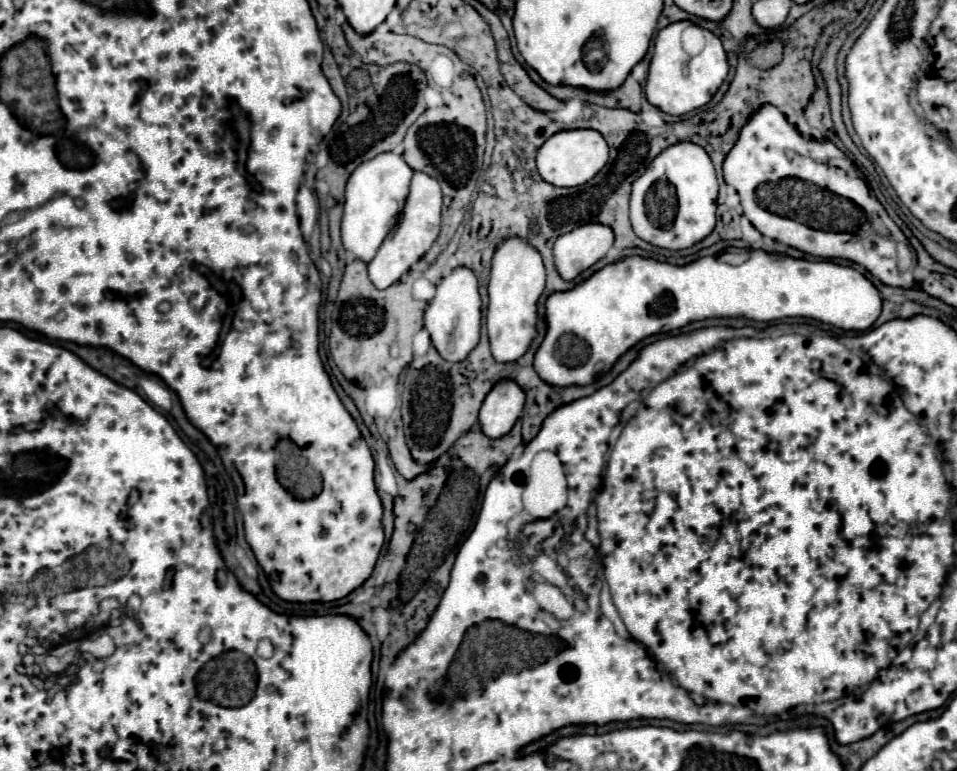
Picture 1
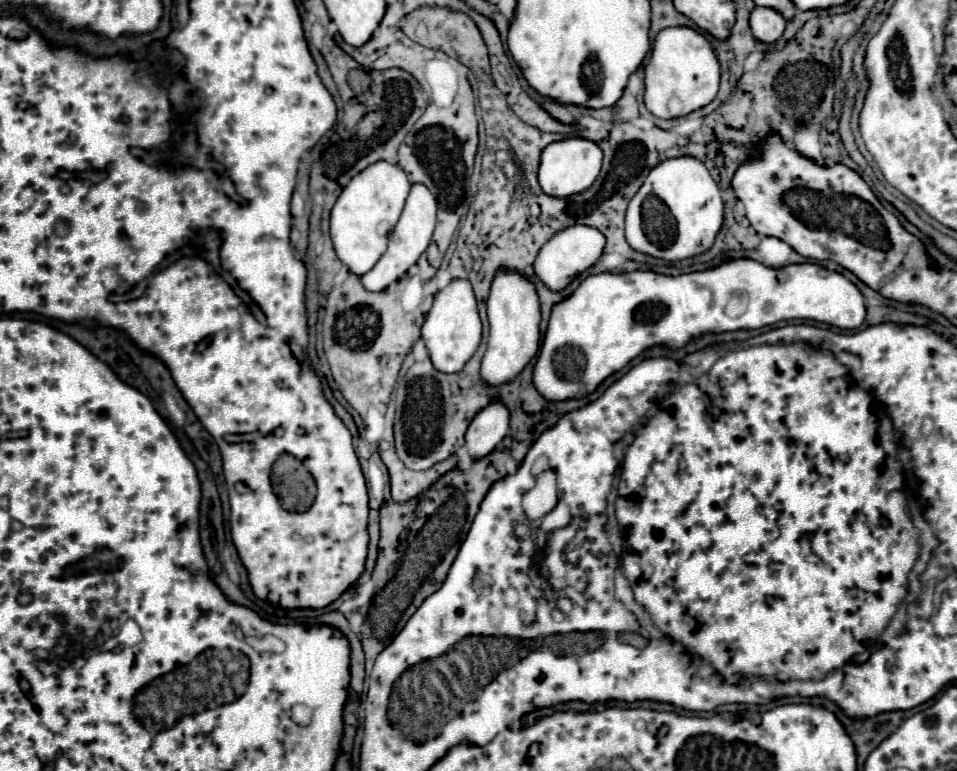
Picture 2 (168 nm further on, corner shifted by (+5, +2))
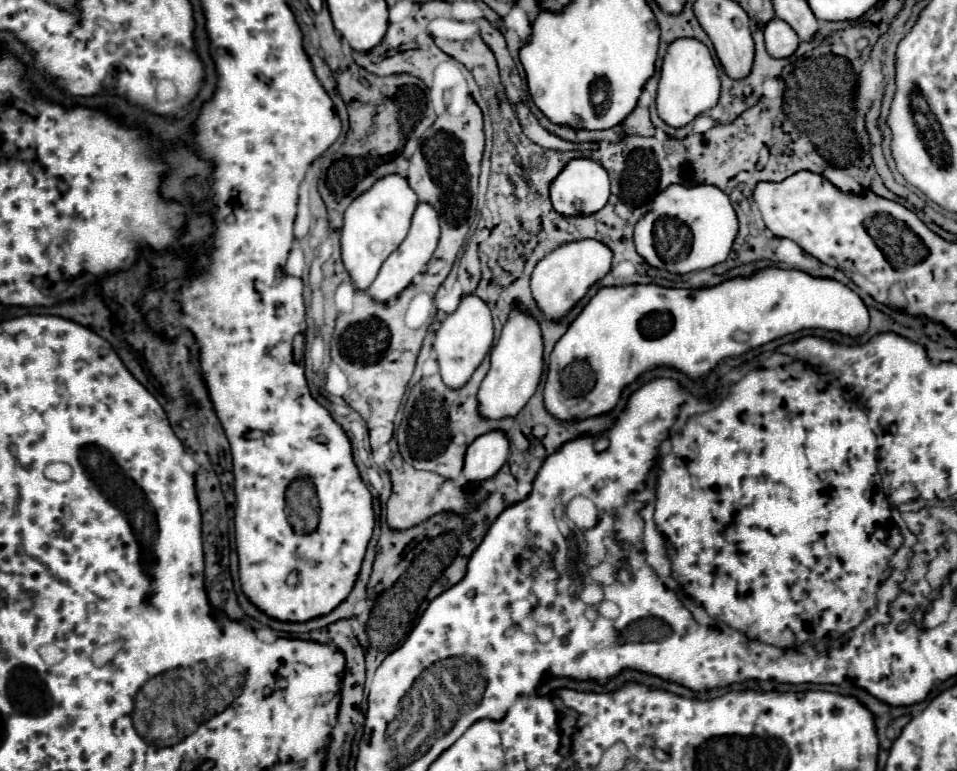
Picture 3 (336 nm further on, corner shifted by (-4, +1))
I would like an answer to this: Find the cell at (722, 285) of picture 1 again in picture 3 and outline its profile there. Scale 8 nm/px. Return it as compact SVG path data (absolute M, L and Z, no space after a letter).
M764 268L750 278L734 278L702 290L662 288L656 284L602 288L584 306L580 316L570 324L568 332L556 342L550 354L548 378L544 384L544 406L558 420L594 418L614 410L622 390L642 372L670 366L694 382L702 382L720 360L738 358L748 350L764 346L782 336L822 328L856 338L868 330L868 322L868 310L856 292L842 282L830 278L812 278L800 270Z

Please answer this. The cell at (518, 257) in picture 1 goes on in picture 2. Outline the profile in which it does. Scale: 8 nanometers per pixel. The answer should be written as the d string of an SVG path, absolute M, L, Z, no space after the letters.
M497 273L487 299L489 339L481 363L481 377L489 385L501 385L515 379L539 349L539 297L535 285L521 273Z

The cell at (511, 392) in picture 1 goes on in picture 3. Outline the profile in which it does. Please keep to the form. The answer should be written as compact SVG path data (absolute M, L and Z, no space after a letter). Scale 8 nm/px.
M502 432L478 436L466 450L464 478L470 488L478 488L484 480L498 474L508 460L508 440Z

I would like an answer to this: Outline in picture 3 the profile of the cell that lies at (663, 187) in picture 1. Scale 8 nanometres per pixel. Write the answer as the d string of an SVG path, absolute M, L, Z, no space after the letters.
M674 184L654 198L654 208L636 224L634 244L644 262L652 268L688 274L724 262L736 234L736 212L720 188Z

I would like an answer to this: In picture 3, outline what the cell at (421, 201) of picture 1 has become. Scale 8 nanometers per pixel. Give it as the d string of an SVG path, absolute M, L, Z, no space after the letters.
M418 204L416 212L414 212L414 218L412 218L412 226L410 226L410 232L408 236L404 238L404 242L384 260L376 280L372 282L372 286L366 290L376 302L388 302L390 298L398 296L410 282L416 274L422 274L428 260L432 258L434 250L436 250L436 244L438 244L438 238L440 238L440 226L438 226L438 212L430 206L430 204Z

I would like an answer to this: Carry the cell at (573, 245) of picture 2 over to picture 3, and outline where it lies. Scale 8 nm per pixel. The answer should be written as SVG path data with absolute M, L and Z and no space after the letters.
M578 240L550 252L534 268L530 282L532 296L540 312L550 316L554 322L562 320L574 308L574 304L588 294L590 286L602 280L610 272L610 264L612 264L612 252L598 240Z

